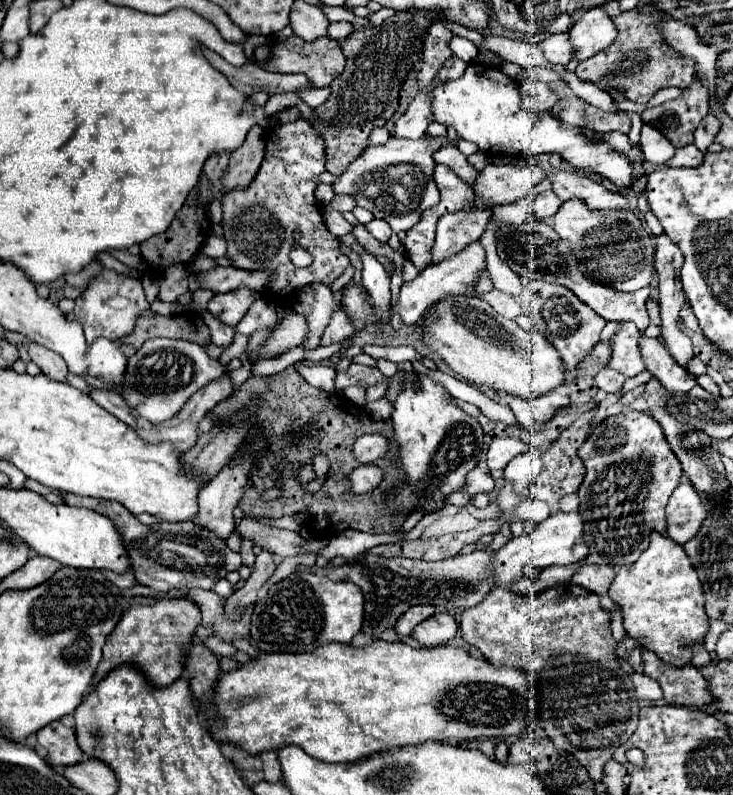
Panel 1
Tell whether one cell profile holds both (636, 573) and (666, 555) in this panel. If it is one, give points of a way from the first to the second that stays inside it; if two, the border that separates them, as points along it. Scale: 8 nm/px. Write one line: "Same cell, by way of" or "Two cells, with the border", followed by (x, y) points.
Same cell, by way of (642, 573)

